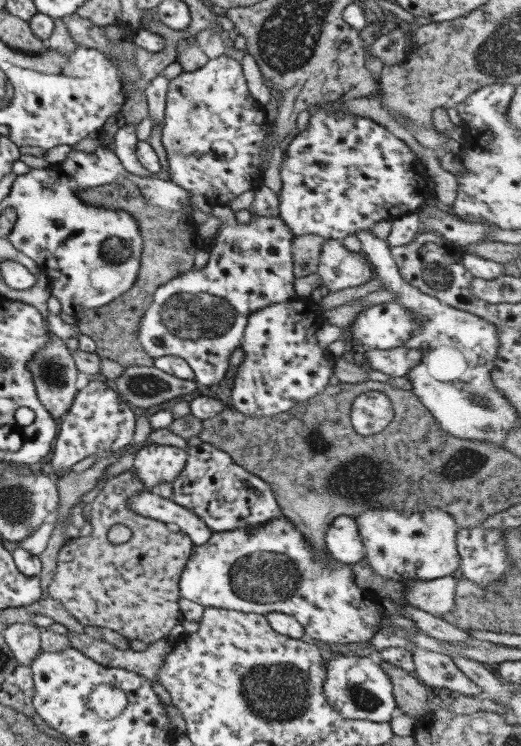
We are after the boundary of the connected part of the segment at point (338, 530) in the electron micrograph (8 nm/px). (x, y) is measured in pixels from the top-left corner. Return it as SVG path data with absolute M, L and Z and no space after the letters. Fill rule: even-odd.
M337 517L326 532L327 550L336 560L352 566L365 558L365 548L354 517Z

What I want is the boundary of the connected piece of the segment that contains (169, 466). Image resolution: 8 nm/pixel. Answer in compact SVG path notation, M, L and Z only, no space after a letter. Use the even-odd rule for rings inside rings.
M144 446L134 458L133 471L147 486L157 491L160 482L174 482L186 466L186 451L176 446Z

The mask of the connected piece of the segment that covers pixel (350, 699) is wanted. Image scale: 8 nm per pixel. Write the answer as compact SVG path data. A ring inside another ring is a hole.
M342 655L330 657L324 663L327 672L325 695L329 703L345 718L369 720L372 722L391 721L392 712L397 707L390 677L379 666L377 658L361 658L356 655Z

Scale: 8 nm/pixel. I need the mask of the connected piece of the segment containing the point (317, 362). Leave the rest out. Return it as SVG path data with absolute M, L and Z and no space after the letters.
M295 295L288 302L278 302L254 311L248 317L241 348L246 357L240 365L232 388L232 408L248 417L272 417L290 411L294 406L317 397L329 384L337 360L327 349L322 349L316 331L325 323L325 315L318 303L309 297Z

